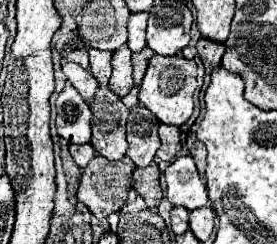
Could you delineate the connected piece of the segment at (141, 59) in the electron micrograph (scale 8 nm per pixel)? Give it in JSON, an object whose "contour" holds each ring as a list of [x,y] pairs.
{"contour":[[[144,48],[142,52],[138,52],[138,54],[134,54],[132,56],[132,66],[134,66],[134,82],[136,82],[136,86],[142,82],[142,78],[144,78],[144,74],[146,74],[146,70],[148,70],[148,62],[150,62],[150,58],[154,56],[154,52],[152,52],[152,48]]]}

